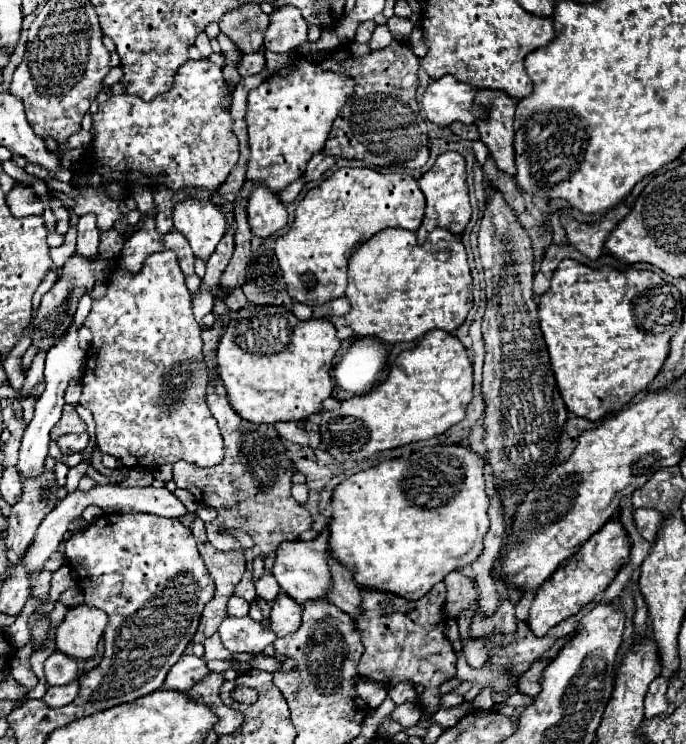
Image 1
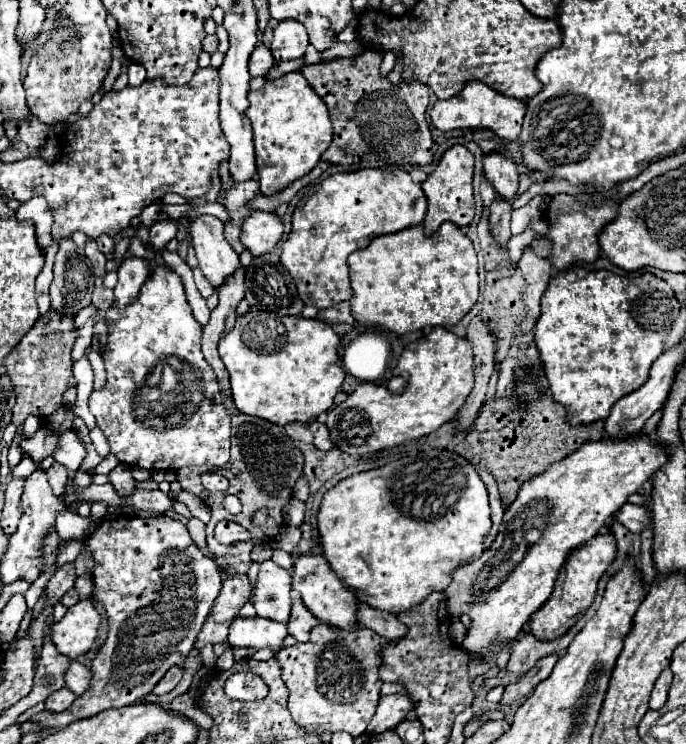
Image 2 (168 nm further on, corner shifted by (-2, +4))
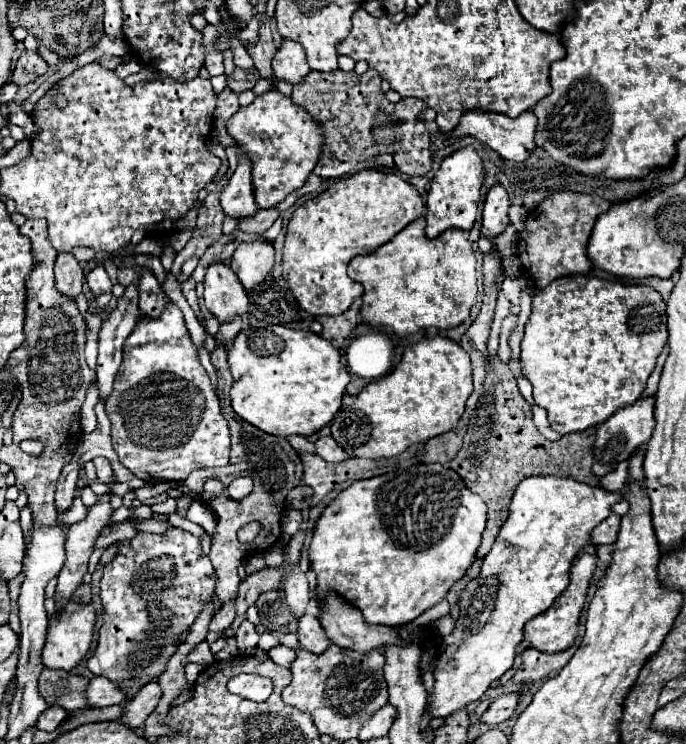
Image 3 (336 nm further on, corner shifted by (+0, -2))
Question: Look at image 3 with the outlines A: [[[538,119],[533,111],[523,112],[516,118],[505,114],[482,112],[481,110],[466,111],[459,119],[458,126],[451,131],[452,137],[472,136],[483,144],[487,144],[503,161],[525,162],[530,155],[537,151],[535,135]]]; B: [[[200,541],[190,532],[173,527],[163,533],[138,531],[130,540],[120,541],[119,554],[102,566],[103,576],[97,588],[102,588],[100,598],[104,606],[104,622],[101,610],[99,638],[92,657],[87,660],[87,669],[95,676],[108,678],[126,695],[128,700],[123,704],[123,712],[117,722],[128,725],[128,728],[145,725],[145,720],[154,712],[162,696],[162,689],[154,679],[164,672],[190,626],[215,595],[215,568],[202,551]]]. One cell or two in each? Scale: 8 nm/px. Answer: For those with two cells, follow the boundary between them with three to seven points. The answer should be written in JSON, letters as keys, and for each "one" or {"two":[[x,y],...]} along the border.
{"A":"one","B":{"two":[[153,681],[148,681],[128,700]]}}

